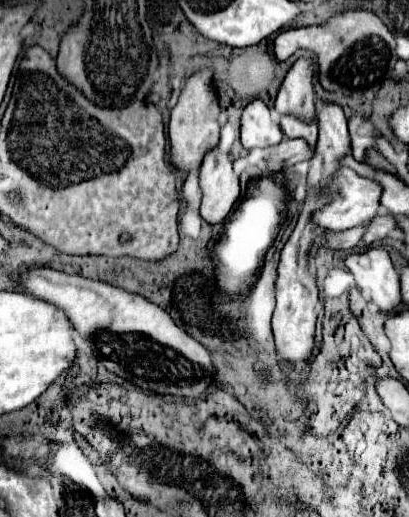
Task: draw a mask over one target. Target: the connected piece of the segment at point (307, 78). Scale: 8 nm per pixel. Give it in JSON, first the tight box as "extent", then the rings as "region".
{"extent":[274,57,314,121],"region":[[[308,57],[296,59],[292,69],[286,73],[274,109],[284,115],[296,115],[306,121],[314,117],[314,63]]]}

